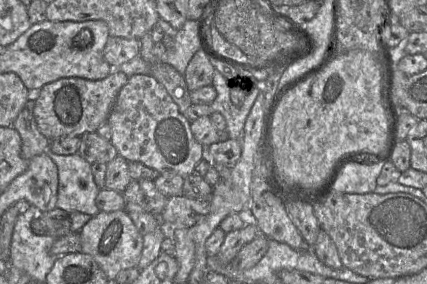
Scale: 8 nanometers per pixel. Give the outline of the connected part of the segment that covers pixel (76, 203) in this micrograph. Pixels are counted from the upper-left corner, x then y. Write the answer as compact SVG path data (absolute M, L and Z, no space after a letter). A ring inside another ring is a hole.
M47 150L58 169L56 208L68 213L80 212L93 217L99 213L95 198L100 191L91 164L79 154L57 155Z

